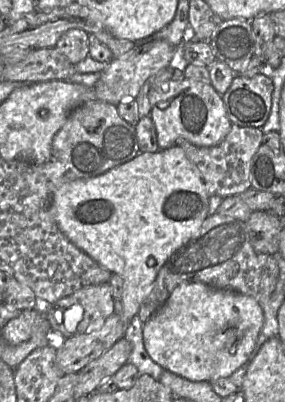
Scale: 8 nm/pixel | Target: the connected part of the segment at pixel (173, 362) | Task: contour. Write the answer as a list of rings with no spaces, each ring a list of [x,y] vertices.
[[[185,281],[144,324],[143,339],[149,356],[165,370],[193,382],[229,378],[249,359],[263,327],[264,314],[253,297]]]

